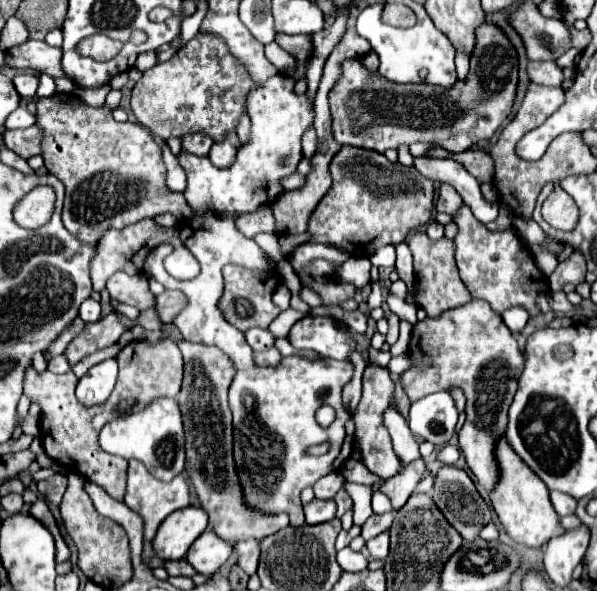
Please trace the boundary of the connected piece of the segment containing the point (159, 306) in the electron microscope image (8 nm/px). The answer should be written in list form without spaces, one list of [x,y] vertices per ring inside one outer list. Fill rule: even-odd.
[[[164,290],[158,298],[156,298],[156,312],[158,312],[158,318],[166,324],[170,324],[174,320],[174,316],[186,306],[186,298],[180,294],[180,292],[170,292],[170,290]]]

